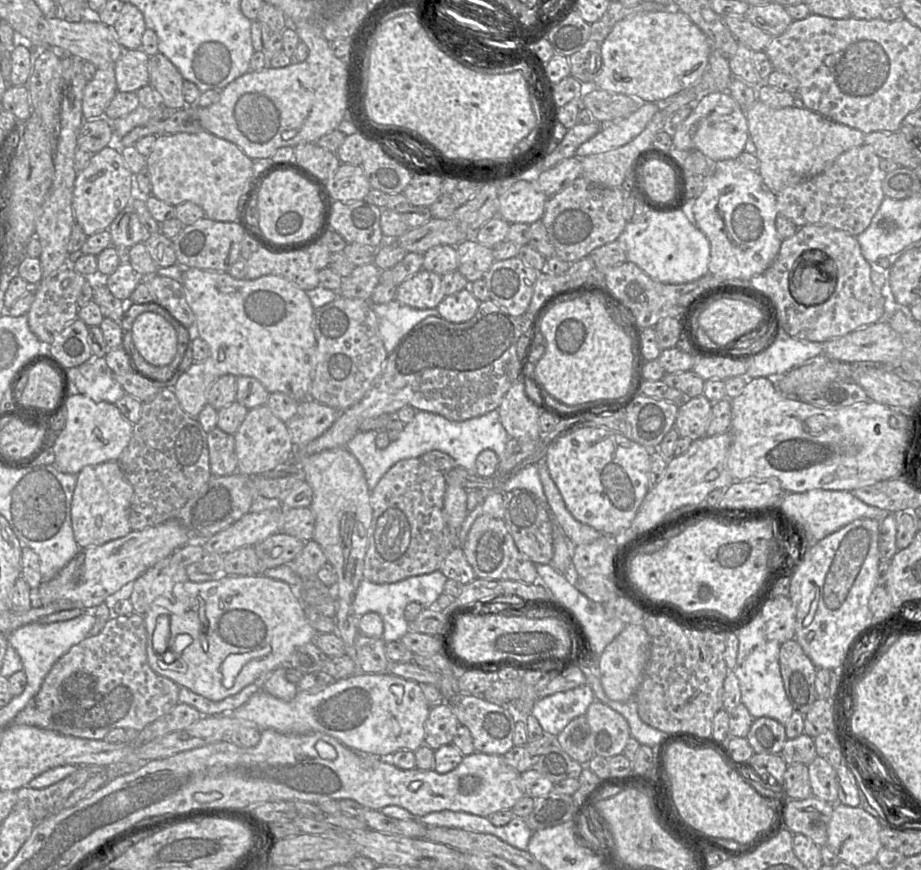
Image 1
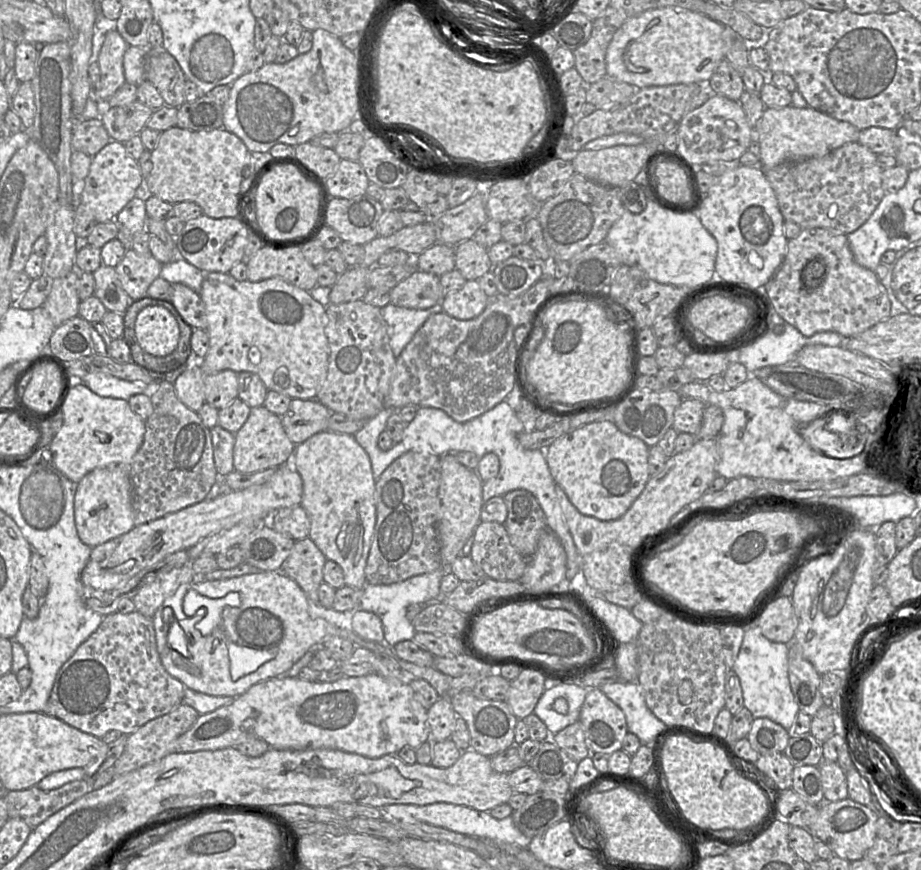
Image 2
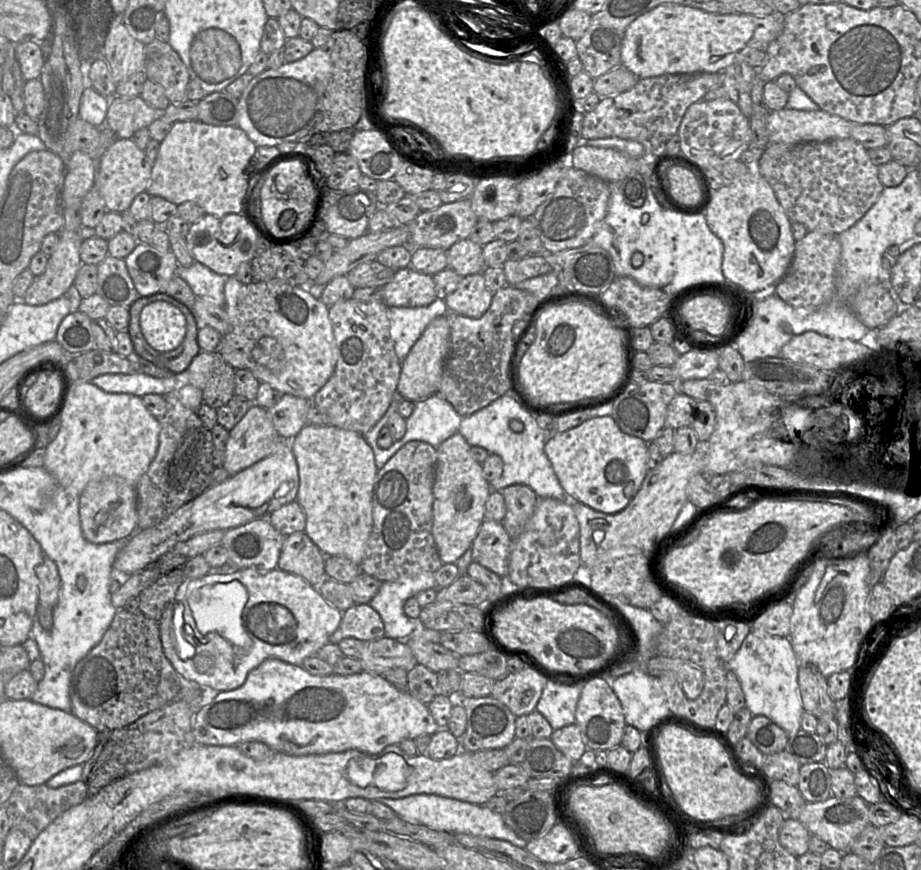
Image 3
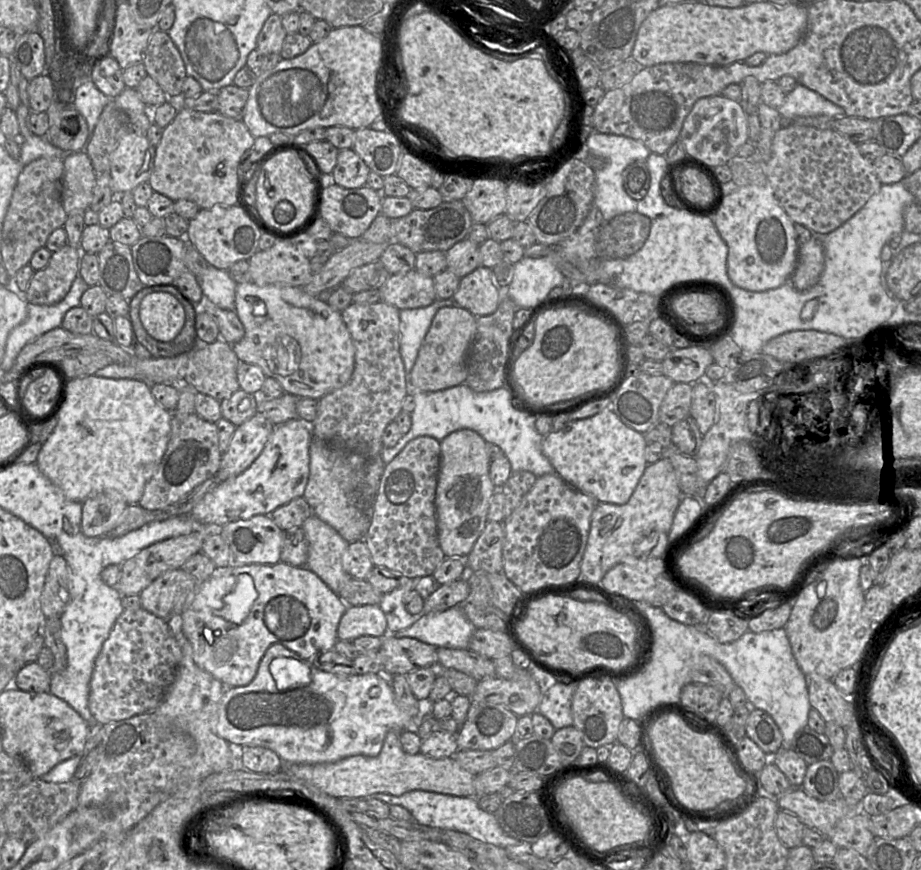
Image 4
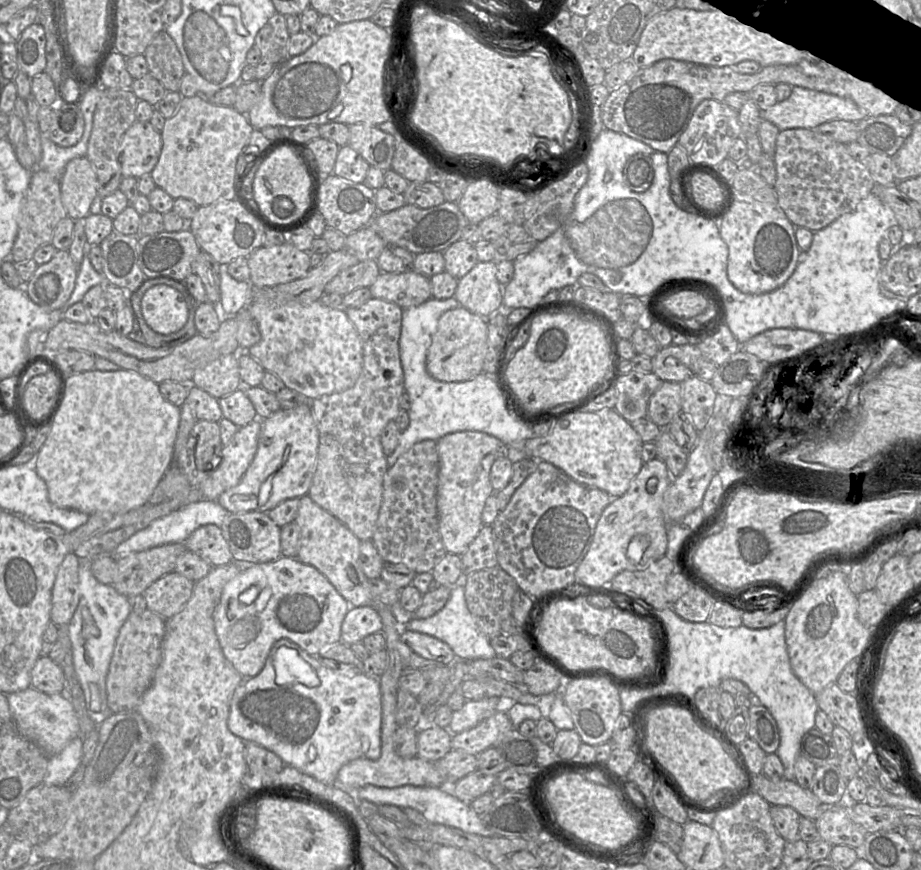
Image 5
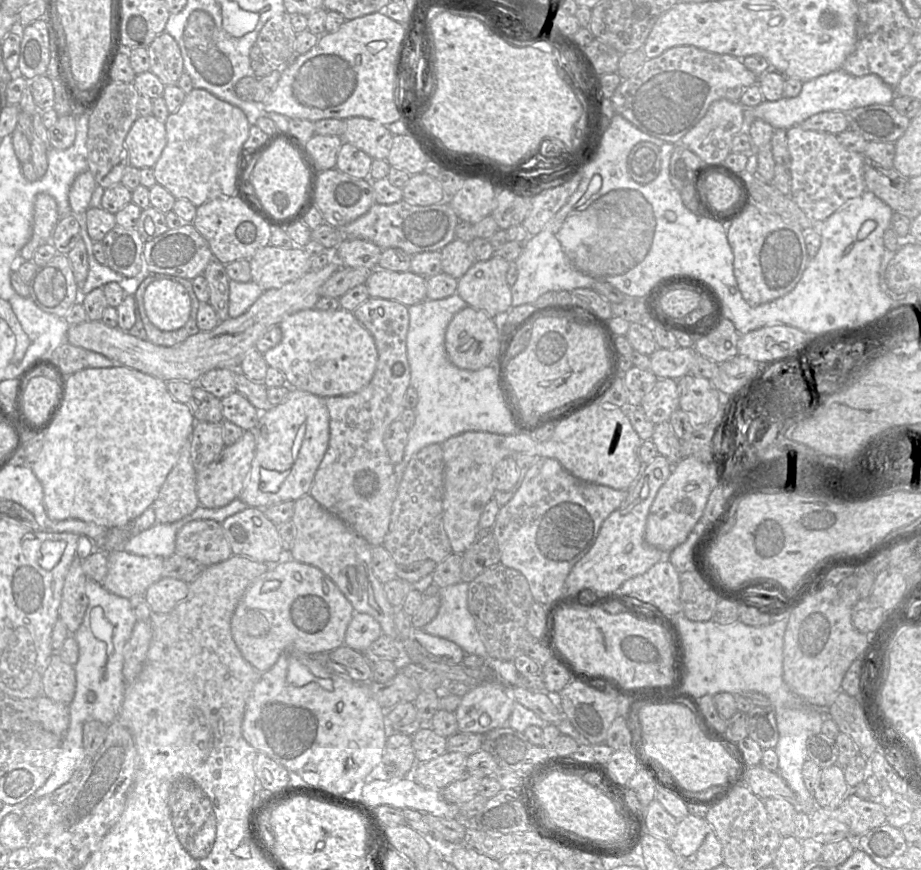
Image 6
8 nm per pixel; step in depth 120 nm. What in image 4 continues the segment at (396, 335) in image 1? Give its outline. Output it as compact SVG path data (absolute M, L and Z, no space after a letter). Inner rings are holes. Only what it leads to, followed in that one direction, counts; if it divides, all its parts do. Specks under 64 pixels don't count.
M452 298L436 299L427 307L400 310L400 354L407 375L415 364L436 312L440 308L451 306L458 306Z

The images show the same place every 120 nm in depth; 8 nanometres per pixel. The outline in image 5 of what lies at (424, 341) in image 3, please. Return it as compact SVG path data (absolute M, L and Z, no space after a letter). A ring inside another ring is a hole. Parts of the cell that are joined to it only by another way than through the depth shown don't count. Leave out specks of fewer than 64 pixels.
M464 307L446 311L438 321L426 358L427 372L443 382L468 381L483 372L487 354L487 319Z

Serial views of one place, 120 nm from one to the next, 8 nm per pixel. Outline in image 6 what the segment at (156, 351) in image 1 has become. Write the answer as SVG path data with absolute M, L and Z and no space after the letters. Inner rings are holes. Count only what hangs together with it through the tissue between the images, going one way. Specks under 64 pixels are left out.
M157 278L145 290L144 307L154 326L162 331L175 331L190 317L191 298L178 282Z

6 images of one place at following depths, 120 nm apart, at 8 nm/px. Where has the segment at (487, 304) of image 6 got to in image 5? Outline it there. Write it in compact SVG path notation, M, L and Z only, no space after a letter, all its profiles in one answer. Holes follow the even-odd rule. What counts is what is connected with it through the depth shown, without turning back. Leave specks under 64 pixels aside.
M477 262L462 278L454 297L464 307L484 318L503 309L503 286L497 279L497 262Z

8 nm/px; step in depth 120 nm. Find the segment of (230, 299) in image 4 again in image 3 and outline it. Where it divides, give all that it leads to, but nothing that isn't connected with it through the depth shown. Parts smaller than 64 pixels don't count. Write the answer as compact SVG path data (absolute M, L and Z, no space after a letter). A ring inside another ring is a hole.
M194 262L188 267L178 266L176 275L188 283L197 297L211 300L216 305L224 305L226 277L213 272L199 262Z

